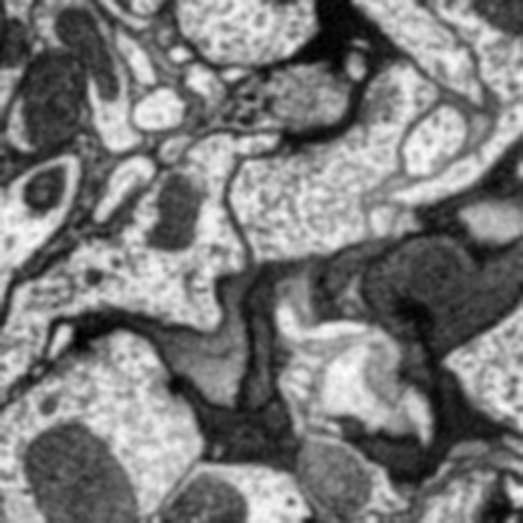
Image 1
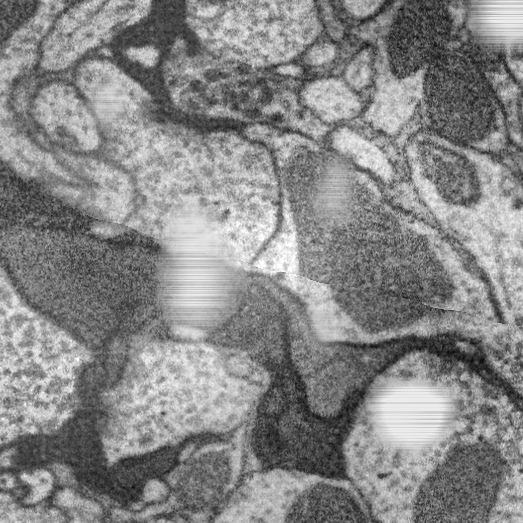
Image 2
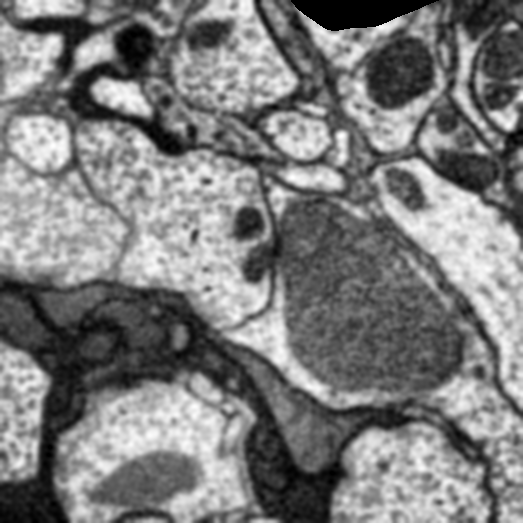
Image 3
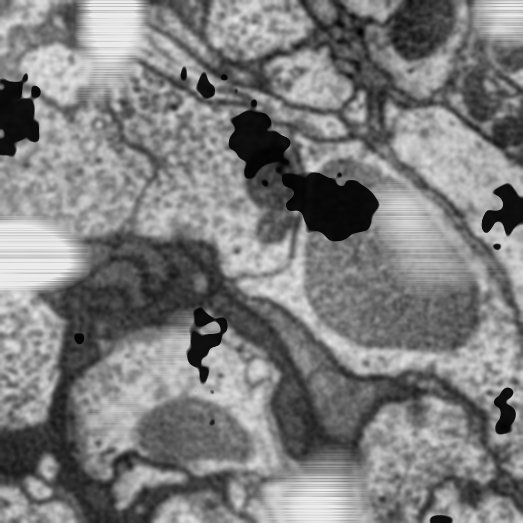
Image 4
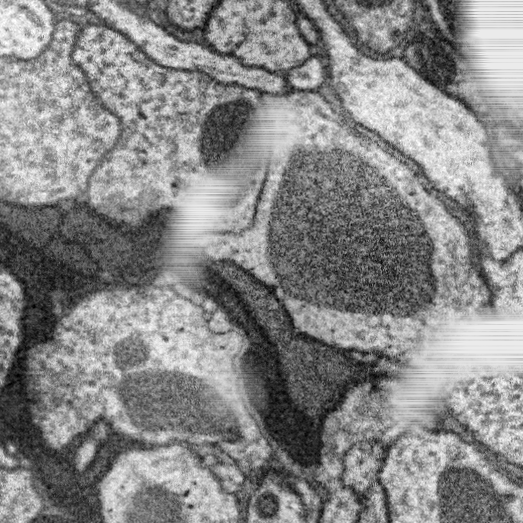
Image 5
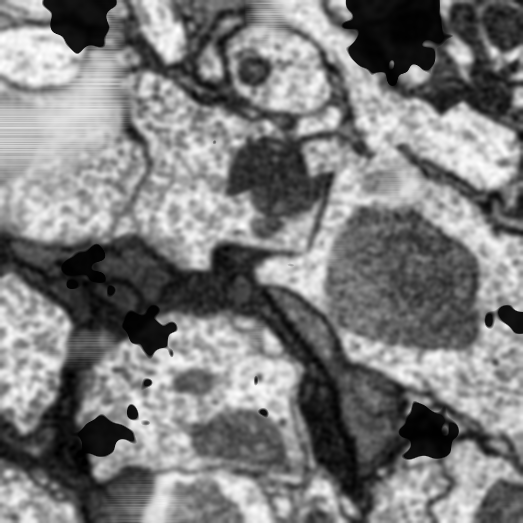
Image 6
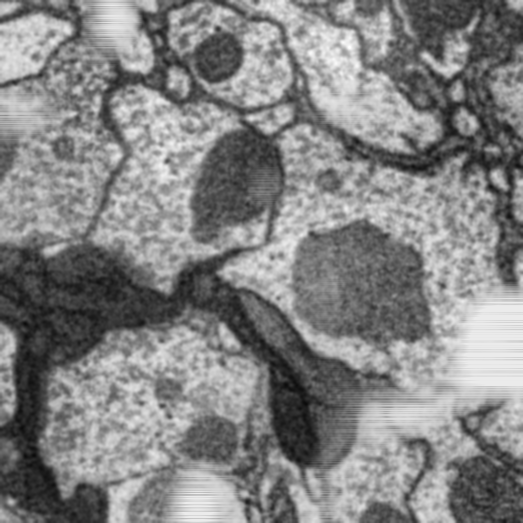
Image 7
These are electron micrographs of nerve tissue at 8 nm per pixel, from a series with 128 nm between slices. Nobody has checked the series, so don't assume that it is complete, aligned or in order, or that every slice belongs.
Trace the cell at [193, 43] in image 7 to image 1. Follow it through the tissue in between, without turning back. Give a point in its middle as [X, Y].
[161, 110]

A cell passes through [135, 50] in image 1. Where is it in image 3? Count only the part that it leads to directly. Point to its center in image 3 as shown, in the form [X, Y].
[340, 156]

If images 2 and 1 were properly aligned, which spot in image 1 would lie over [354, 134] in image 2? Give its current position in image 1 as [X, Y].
[152, 139]

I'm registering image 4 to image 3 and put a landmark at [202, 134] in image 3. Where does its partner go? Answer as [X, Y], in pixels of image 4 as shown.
[228, 84]

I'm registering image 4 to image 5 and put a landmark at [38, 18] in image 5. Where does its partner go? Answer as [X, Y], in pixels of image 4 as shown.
[79, 53]

